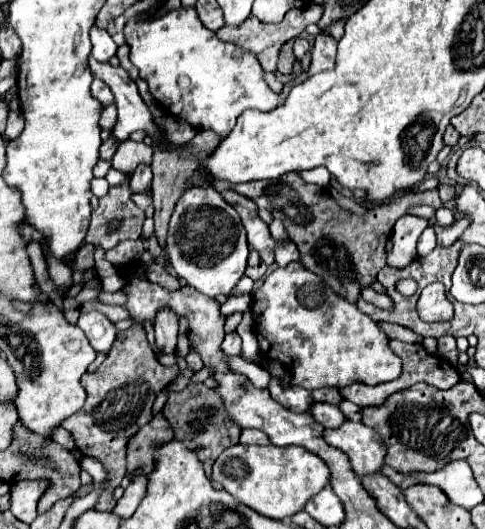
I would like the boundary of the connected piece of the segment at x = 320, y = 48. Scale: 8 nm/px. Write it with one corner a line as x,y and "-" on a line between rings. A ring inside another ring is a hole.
320,33
312,47
310,75
326,71
326,69
334,69
334,65
336,65
336,41
328,37
326,33

